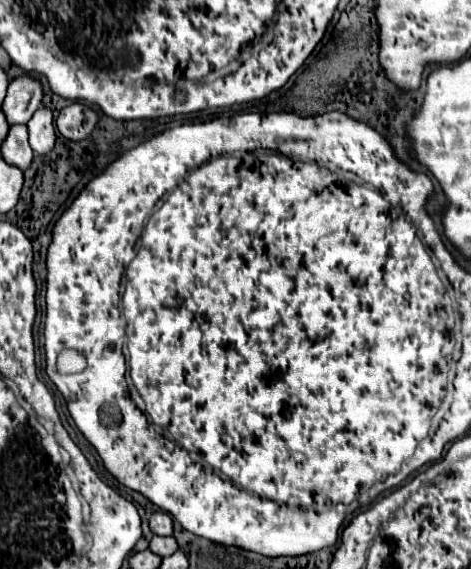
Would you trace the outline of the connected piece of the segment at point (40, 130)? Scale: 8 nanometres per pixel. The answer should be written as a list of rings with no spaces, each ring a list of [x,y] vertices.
[[[41,105],[35,115],[27,123],[29,127],[29,143],[35,153],[45,155],[55,145],[55,127],[53,127],[53,111]]]

